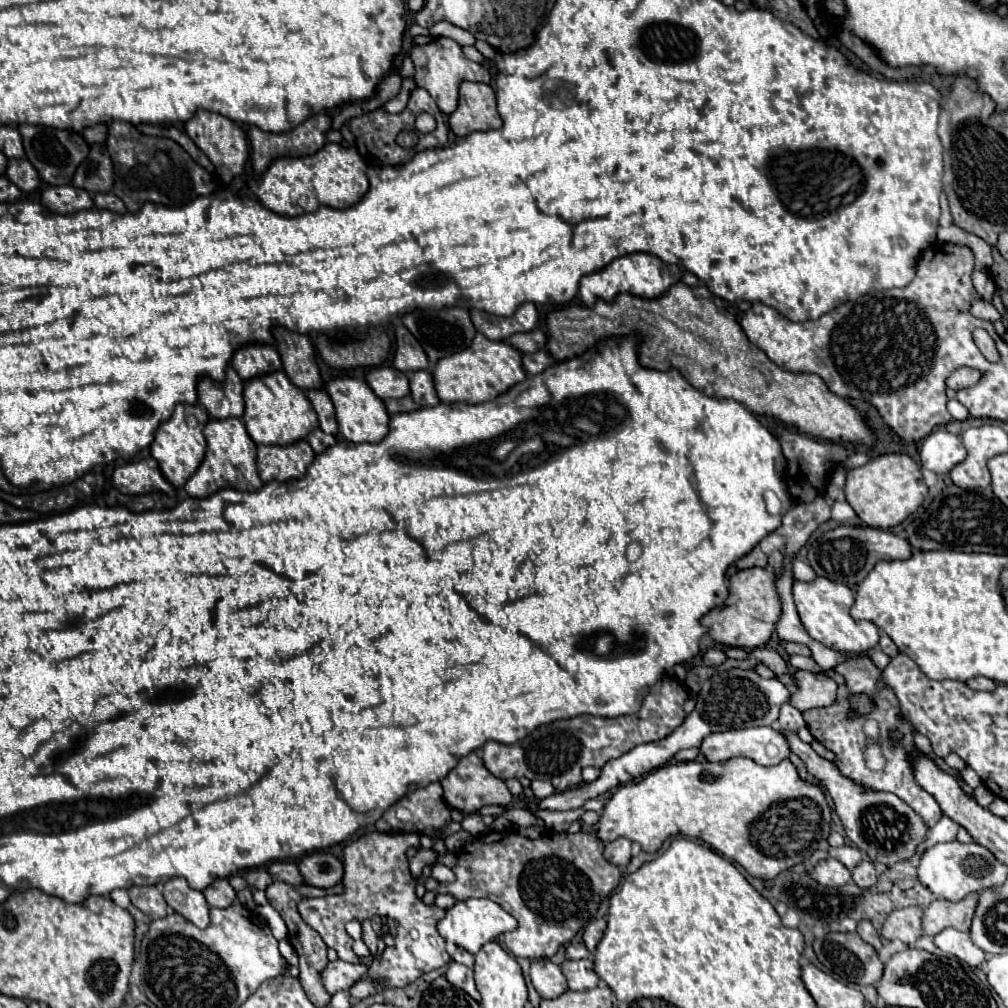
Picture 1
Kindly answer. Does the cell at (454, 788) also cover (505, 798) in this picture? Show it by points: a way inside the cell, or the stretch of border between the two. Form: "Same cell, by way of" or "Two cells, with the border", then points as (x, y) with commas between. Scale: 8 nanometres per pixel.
Same cell, by way of (469, 790)

